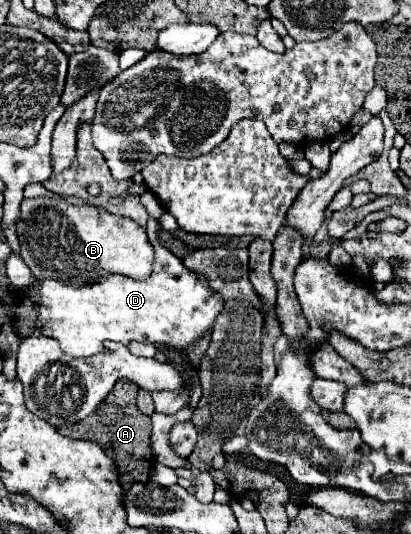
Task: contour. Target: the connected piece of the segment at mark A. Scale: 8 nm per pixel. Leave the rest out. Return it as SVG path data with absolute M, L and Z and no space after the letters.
M120 380L112 394L108 394L106 402L96 408L92 416L88 416L84 422L78 422L74 426L60 426L58 432L64 436L70 436L74 440L92 440L106 450L106 454L116 462L120 472L120 482L124 488L130 488L132 482L148 482L150 470L152 470L152 452L150 452L150 416L142 414L136 406L136 392L138 386L128 380Z

